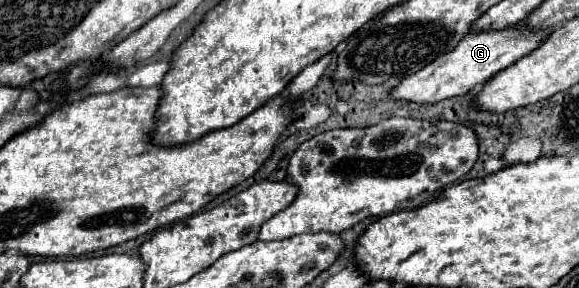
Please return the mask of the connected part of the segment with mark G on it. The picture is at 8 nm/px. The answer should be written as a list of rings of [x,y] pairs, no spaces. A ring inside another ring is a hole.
[[[520,24],[512,26],[512,28],[504,28],[504,30],[468,32],[464,36],[464,40],[460,40],[460,44],[452,52],[438,56],[434,62],[430,62],[420,72],[404,78],[402,84],[392,92],[392,96],[398,100],[434,104],[434,102],[440,102],[440,100],[446,100],[452,96],[462,96],[462,94],[470,92],[472,88],[488,82],[500,70],[508,68],[510,64],[514,64],[522,56],[536,50],[542,44],[542,40],[546,38],[546,32],[544,32],[544,36],[520,36],[520,32],[516,32],[516,28],[520,28]]]

